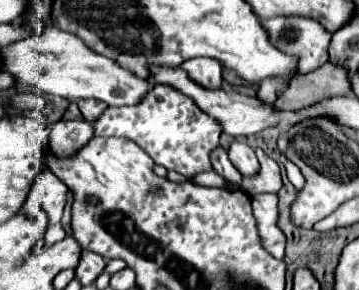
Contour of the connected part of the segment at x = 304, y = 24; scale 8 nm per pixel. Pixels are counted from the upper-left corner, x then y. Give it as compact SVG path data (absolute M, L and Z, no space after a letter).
M276 16L262 20L260 24L280 52L298 58L298 74L312 72L328 60L332 34L318 20L302 16Z

